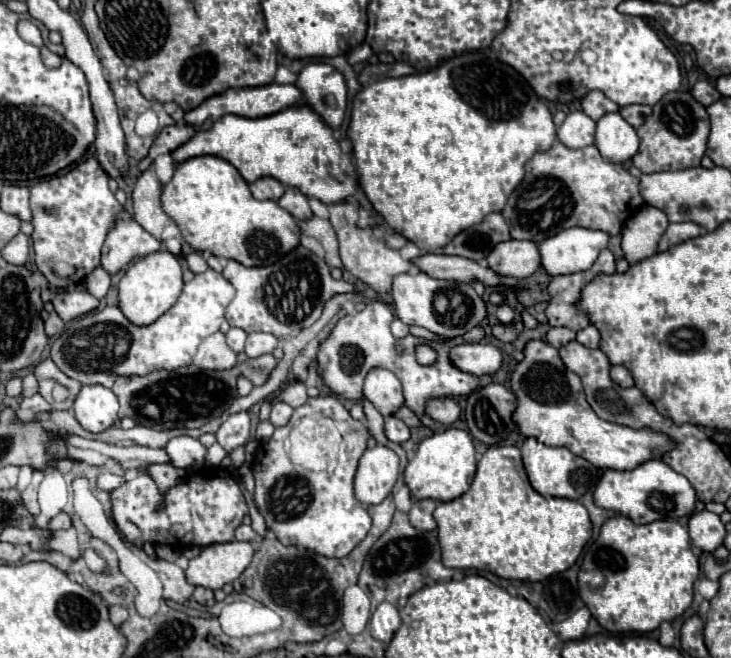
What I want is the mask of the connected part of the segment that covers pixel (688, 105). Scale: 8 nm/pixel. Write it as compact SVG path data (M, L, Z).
M670 92L652 108L652 116L638 128L642 142L638 154L632 158L632 164L644 174L698 166L706 154L708 134L710 120L706 108L694 100L690 92Z

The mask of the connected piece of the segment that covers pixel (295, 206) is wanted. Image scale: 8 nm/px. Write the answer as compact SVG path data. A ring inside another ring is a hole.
M286 188L284 196L278 200L278 204L290 212L296 220L308 220L312 218L312 210L308 206L308 198L298 188Z

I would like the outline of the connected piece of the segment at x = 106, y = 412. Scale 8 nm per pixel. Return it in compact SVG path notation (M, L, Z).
M82 386L74 400L76 420L90 432L110 428L118 416L118 398L104 386Z

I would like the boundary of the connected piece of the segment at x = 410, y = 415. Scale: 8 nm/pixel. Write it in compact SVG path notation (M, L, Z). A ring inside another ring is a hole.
M400 406L396 412L394 412L394 416L398 416L400 420L404 420L410 428L414 428L414 426L418 426L420 424L420 418L408 408L408 406Z

